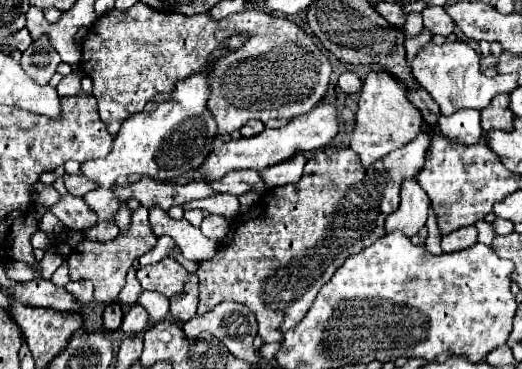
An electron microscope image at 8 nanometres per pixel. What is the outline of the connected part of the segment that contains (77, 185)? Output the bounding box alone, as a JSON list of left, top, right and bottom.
[63,173,95,197]

